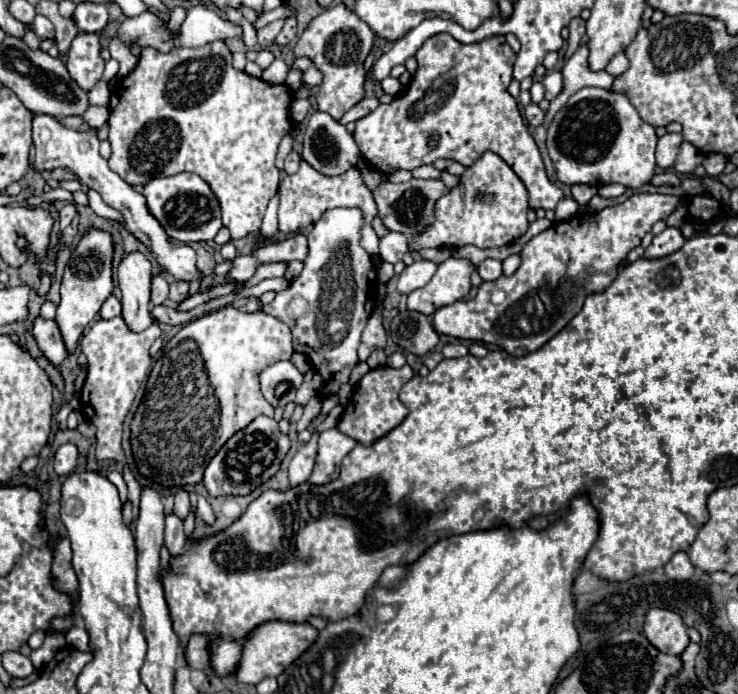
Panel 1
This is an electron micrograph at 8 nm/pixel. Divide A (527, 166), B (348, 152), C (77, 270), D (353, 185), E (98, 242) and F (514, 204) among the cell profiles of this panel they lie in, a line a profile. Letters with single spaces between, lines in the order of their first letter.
A
B
C E
D
F

